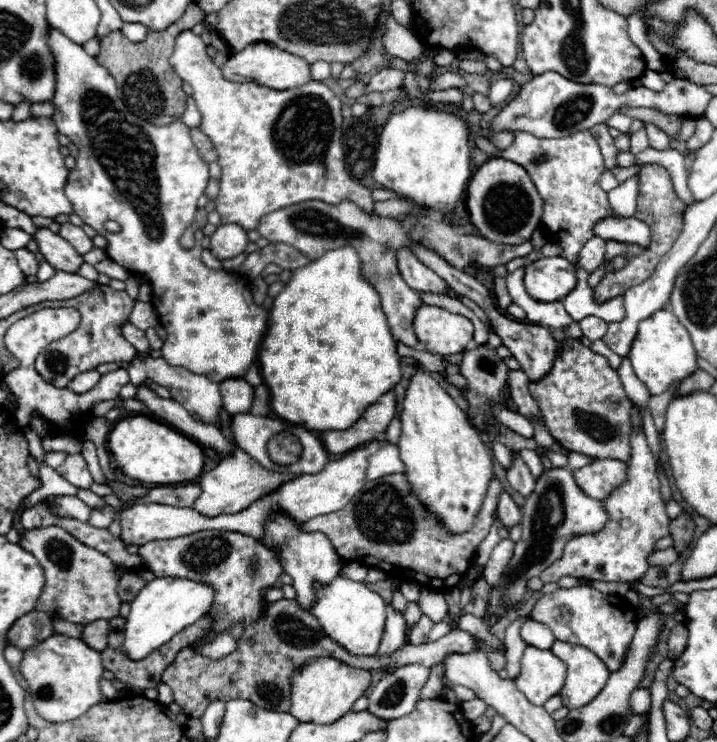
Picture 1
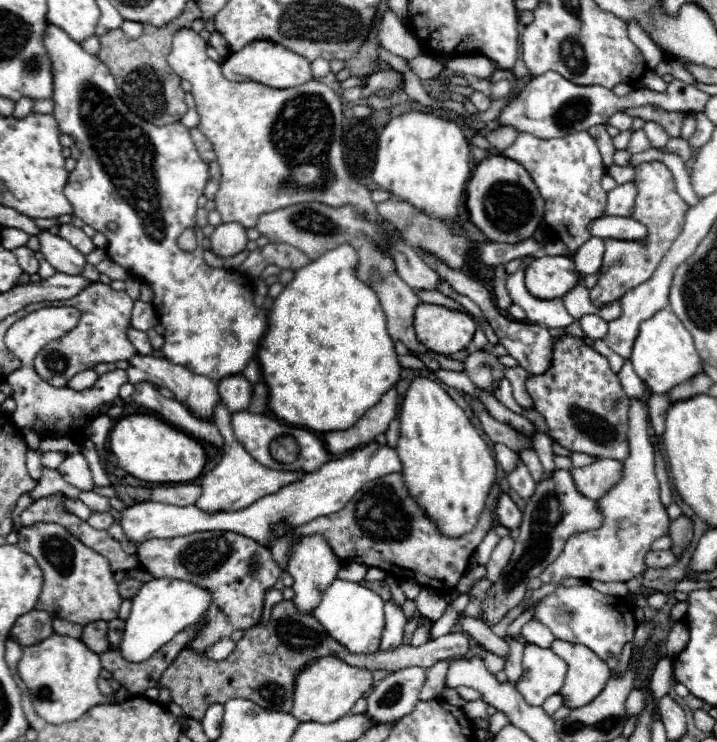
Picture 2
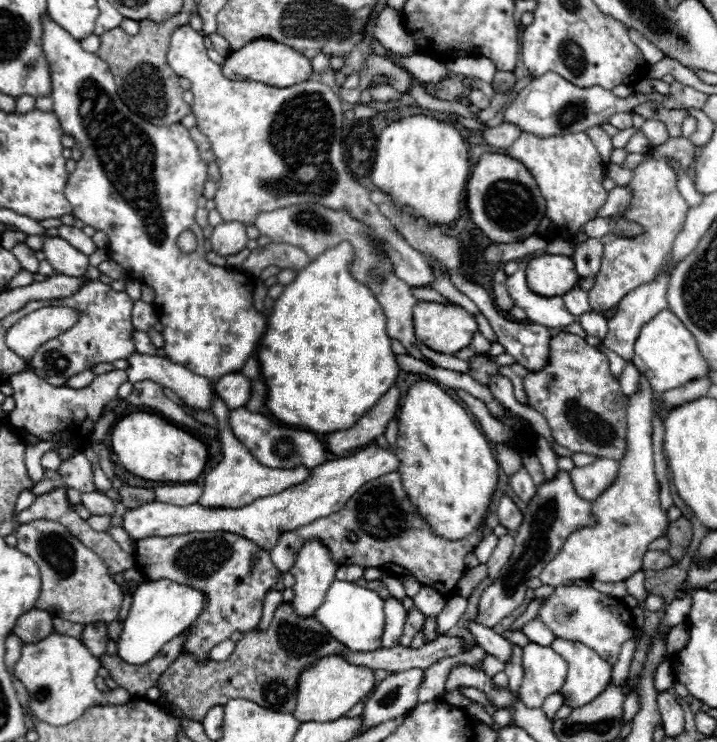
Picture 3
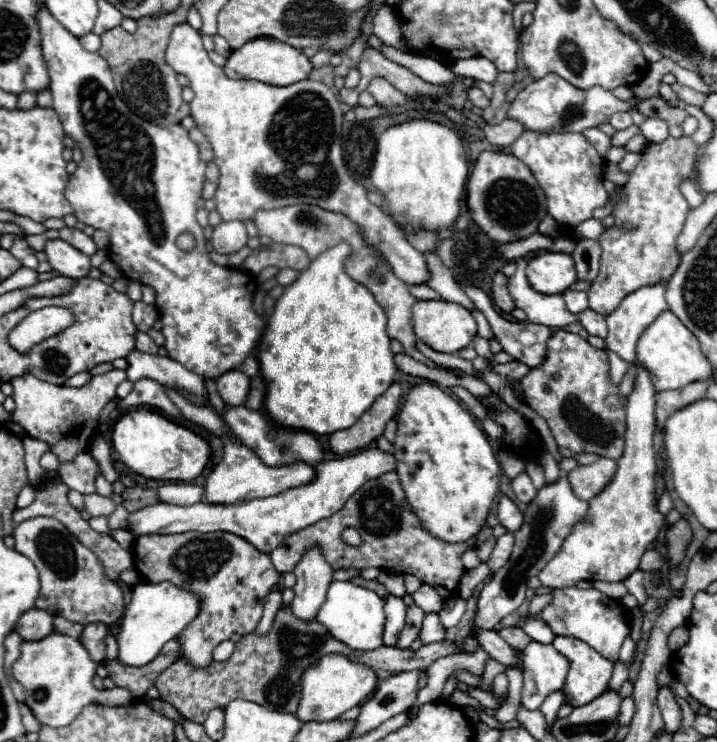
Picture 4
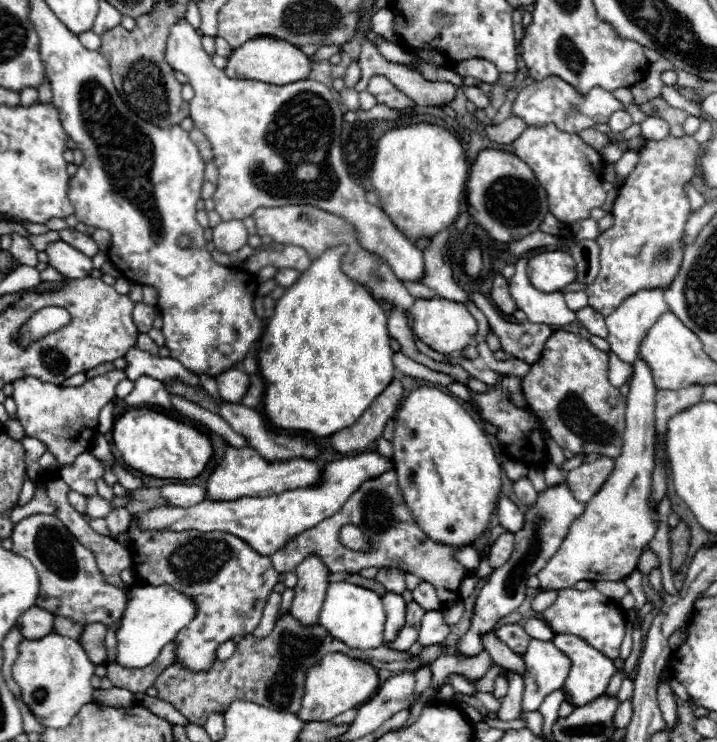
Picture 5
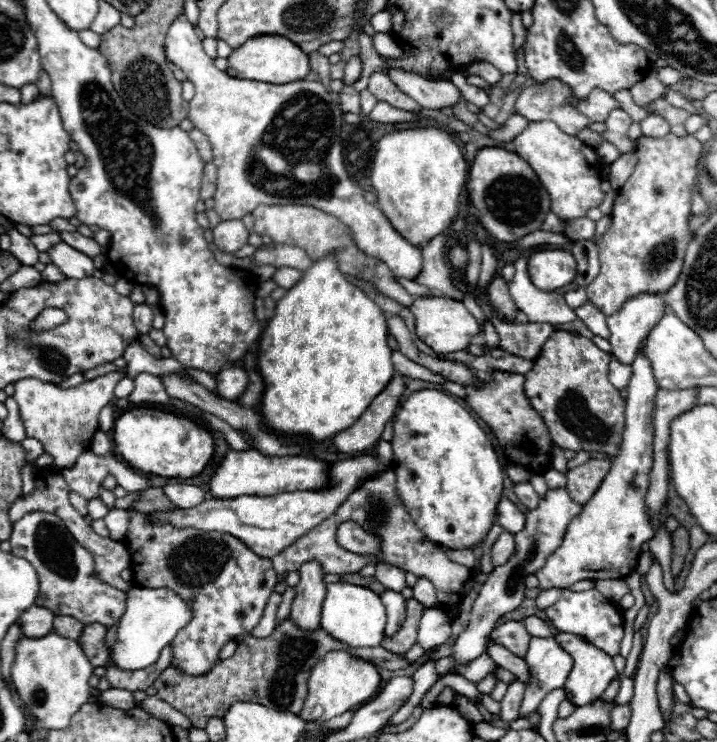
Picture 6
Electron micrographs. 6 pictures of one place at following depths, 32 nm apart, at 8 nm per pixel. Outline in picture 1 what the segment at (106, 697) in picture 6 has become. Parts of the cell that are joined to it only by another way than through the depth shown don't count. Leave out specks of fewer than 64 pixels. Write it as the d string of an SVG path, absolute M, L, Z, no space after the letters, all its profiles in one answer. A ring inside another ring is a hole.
M58 634L24 650L22 676L30 686L36 712L48 722L68 722L82 716L90 706L108 702L100 692L100 680L104 674L100 656L102 654L90 648L84 640Z

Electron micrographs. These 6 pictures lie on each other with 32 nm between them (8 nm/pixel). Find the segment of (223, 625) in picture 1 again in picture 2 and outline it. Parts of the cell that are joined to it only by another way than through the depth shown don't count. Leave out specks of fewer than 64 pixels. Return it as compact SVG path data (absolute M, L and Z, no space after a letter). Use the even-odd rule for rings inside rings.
M196 532L178 538L154 538L138 544L136 552L142 568L150 572L154 578L178 578L186 582L194 582L202 588L212 592L212 604L202 616L208 624L202 632L188 644L190 650L202 654L208 646L218 642L224 636L230 636L236 628L248 630L254 626L262 616L264 594L270 590L280 574L282 568L272 560L268 548L260 546L252 538L234 532Z

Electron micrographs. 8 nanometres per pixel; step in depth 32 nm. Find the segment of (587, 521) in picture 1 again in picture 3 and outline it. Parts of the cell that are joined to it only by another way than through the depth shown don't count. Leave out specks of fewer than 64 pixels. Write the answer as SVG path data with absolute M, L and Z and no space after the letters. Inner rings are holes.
M558 472L552 480L542 482L538 486L534 498L528 502L524 510L524 520L522 526L516 532L516 544L510 562L502 568L500 576L484 590L484 596L480 600L480 612L478 612L478 622L492 628L496 626L504 616L508 616L514 608L518 608L524 602L526 596L526 582L532 576L538 576L546 564L550 564L556 554L562 550L566 538L584 526L596 526L596 516L592 514L592 502L584 500L576 494L570 474L568 472Z

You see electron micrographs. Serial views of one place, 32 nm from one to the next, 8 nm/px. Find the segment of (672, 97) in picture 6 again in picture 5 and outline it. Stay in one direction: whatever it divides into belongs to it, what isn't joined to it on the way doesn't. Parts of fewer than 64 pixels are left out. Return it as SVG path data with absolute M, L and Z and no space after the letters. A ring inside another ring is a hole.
M664 85L661 92L661 97L666 100L672 107L688 111L690 115L695 115L700 118L700 109L693 103L688 102L682 97L673 86Z

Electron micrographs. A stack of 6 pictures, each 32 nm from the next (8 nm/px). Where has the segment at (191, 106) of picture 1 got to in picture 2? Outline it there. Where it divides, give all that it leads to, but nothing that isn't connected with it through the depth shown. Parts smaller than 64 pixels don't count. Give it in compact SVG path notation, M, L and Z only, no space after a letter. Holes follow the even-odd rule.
M186 94L186 104L188 104L188 112L184 114L184 118L180 122L186 124L188 128L194 128L194 126L198 126L198 112L194 108L194 98L190 94Z

